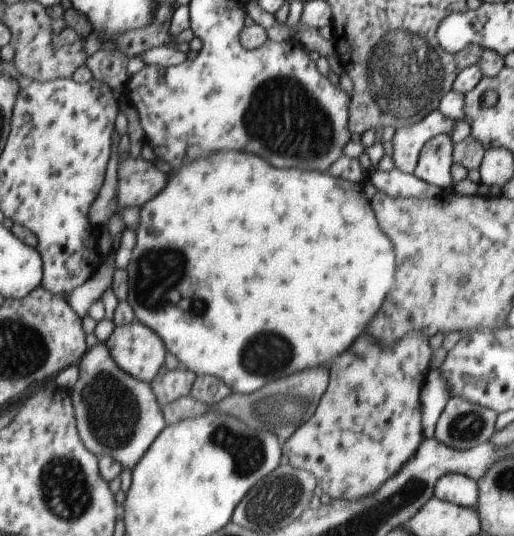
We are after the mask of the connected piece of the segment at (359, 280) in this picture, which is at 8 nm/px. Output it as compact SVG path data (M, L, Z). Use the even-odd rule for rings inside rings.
M216 153L216 157L208 157L204 161L198 161L196 165L184 165L184 169L178 169L176 175L168 177L168 183L166 183L164 191L140 209L140 221L136 233L138 237L137 247L133 254L133 261L126 270L129 274L129 299L127 302L135 310L138 321L159 334L159 337L164 341L164 346L167 347L167 351L177 358L180 366L190 370L191 373L196 373L196 376L210 375L216 377L231 392L238 394L252 394L263 386L275 380L288 377L288 375L293 375L296 371L302 371L302 369L320 368L320 365L324 365L324 363L332 361L334 357L338 357L340 353L344 353L354 343L354 339L368 327L370 319L378 313L378 309L382 307L384 299L390 295L392 281L394 281L394 267L396 267L396 263L394 263L394 259L396 259L394 257L394 245L390 243L390 238L382 233L380 222L373 211L370 211L368 199L364 197L364 191L362 191L362 187L360 187L358 182L334 178L328 171L312 170L312 173L302 173L300 169L276 169L276 167L268 165L264 159L254 157L254 155L246 155L246 153Z

